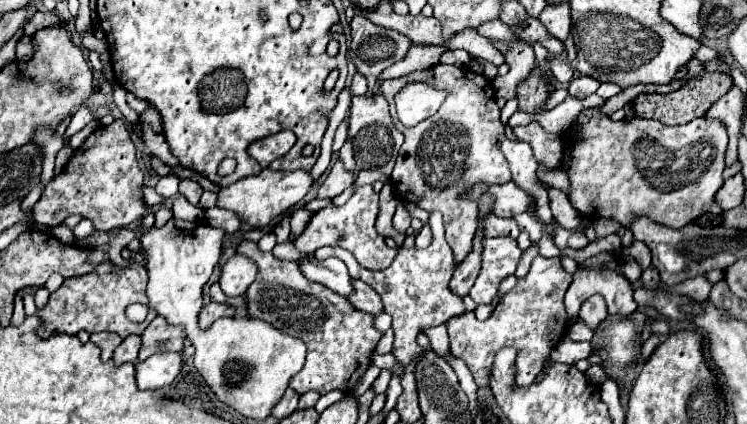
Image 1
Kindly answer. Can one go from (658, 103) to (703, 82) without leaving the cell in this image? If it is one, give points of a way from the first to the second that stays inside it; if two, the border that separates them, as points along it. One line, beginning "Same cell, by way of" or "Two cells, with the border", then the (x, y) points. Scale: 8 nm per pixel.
Same cell, by way of (693, 103)

